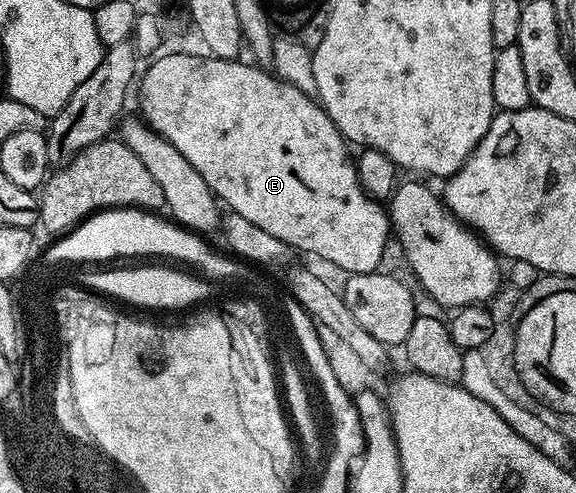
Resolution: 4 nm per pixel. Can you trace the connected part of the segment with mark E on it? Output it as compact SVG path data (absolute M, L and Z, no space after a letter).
M168 56L161 59L153 58L150 63L145 71L143 68L138 79L141 111L139 114L143 116L153 131L163 135L166 141L170 141L170 145L174 145L174 149L178 149L178 153L182 153L182 157L186 157L186 161L190 161L190 165L194 165L194 169L198 169L198 173L202 173L202 181L206 181L206 185L210 185L217 200L231 214L246 217L246 221L254 221L254 225L258 225L258 229L266 229L266 233L278 237L278 241L282 241L287 247L292 248L293 252L304 255L318 253L319 256L326 257L326 261L334 261L335 264L348 271L349 275L370 273L383 264L380 262L384 259L384 246L387 245L388 239L390 243L388 212L362 189L356 176L353 152L348 152L349 144L334 125L332 118L325 113L324 108L313 96L302 93L302 89L281 81L271 70L249 65L247 62L244 64L244 61L235 59Z

